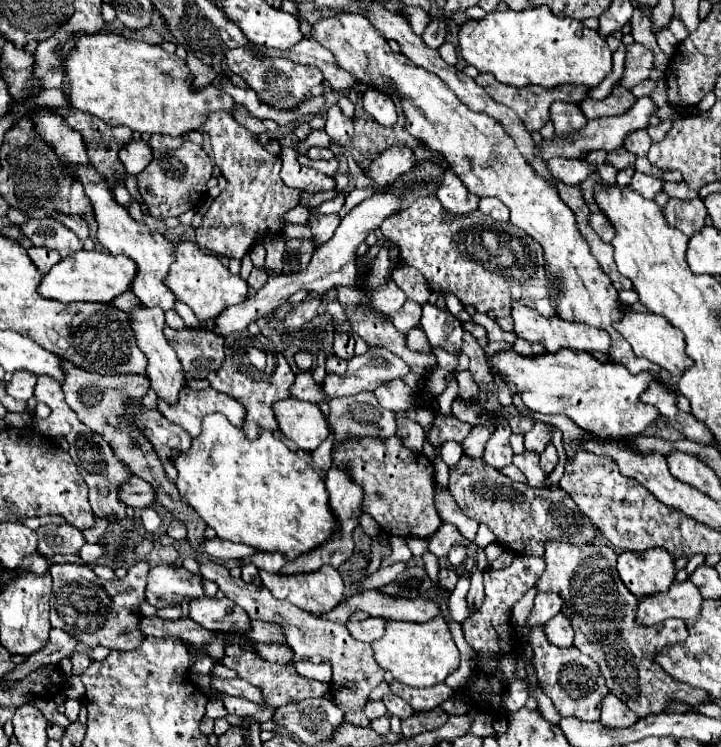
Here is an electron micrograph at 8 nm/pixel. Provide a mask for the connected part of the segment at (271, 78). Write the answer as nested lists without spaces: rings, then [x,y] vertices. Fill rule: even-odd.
[[[232,49],[228,51],[226,55],[226,65],[228,69],[242,77],[246,81],[246,85],[256,91],[258,95],[262,95],[262,103],[274,107],[274,109],[294,109],[298,103],[304,101],[306,93],[324,81],[322,77],[322,71],[318,67],[310,67],[310,65],[300,65],[300,63],[294,63],[290,59],[256,59],[250,51],[246,49]]]

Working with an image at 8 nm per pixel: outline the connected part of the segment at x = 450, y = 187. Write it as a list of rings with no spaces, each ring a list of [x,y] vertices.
[[[446,171],[444,181],[438,187],[438,199],[446,211],[456,213],[456,215],[466,215],[466,213],[476,211],[478,201],[480,201],[480,197],[472,195],[462,185],[462,181],[456,175],[452,175],[452,171]]]

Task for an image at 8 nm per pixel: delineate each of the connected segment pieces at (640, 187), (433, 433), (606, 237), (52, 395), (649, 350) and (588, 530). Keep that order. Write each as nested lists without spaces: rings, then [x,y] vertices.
[[[634,173],[634,177],[632,177],[632,189],[634,191],[638,191],[642,197],[646,197],[646,199],[654,199],[656,197],[656,193],[658,191],[662,191],[662,185],[664,185],[664,181],[662,179],[656,179],[656,177],[652,177],[652,175],[646,175],[646,173]]]
[[[430,407],[432,411],[434,411],[434,425],[432,425],[432,429],[430,429],[430,435],[428,435],[428,439],[430,439],[430,443],[436,447],[436,445],[442,445],[442,443],[446,443],[446,441],[456,441],[456,443],[462,443],[464,441],[464,437],[470,433],[470,425],[468,423],[462,423],[462,421],[458,421],[456,417],[452,417],[452,415],[442,415],[440,411],[436,411],[434,407]]]
[[[592,213],[592,215],[588,217],[588,225],[600,235],[600,239],[602,239],[604,243],[610,243],[610,239],[614,237],[614,227],[610,225],[610,221],[608,221],[602,213]]]
[[[38,375],[38,383],[36,383],[36,389],[34,389],[34,397],[42,403],[46,403],[52,413],[50,417],[46,419],[36,419],[34,421],[34,427],[40,431],[40,433],[46,433],[46,435],[60,435],[68,441],[68,453],[72,455],[80,475],[84,477],[88,489],[90,489],[90,505],[92,505],[92,511],[98,515],[98,517],[108,517],[110,513],[114,513],[118,519],[124,519],[126,517],[126,505],[120,503],[118,499],[118,485],[128,481],[132,477],[132,473],[128,471],[126,463],[122,459],[118,459],[112,451],[112,447],[102,439],[102,435],[96,435],[94,431],[90,431],[88,427],[84,427],[84,423],[78,421],[76,413],[68,407],[68,403],[64,401],[64,393],[62,393],[62,387],[56,379],[48,377],[48,375]]]
[[[628,311],[618,323],[614,323],[616,331],[620,331],[624,335],[624,339],[632,345],[632,351],[636,357],[644,357],[656,365],[660,365],[662,369],[666,369],[672,375],[682,375],[690,365],[690,357],[686,355],[686,343],[684,343],[684,335],[680,333],[680,329],[672,327],[668,323],[668,319],[664,319],[662,315],[656,313],[640,313],[640,311]]]
[[[462,457],[458,465],[450,469],[448,491],[470,519],[484,523],[498,537],[500,545],[516,555],[542,557],[546,541],[590,543],[598,533],[562,489],[532,489],[526,483],[514,483],[500,471],[488,467],[484,459]]]

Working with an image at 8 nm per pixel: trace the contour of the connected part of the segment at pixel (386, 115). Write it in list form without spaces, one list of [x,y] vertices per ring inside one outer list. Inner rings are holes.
[[[368,87],[368,89],[364,91],[364,95],[362,95],[362,103],[364,103],[364,109],[366,109],[380,125],[392,127],[392,125],[396,123],[396,119],[398,119],[396,107],[394,107],[392,99],[390,99],[386,93],[382,93],[382,91],[374,89],[374,87]]]

